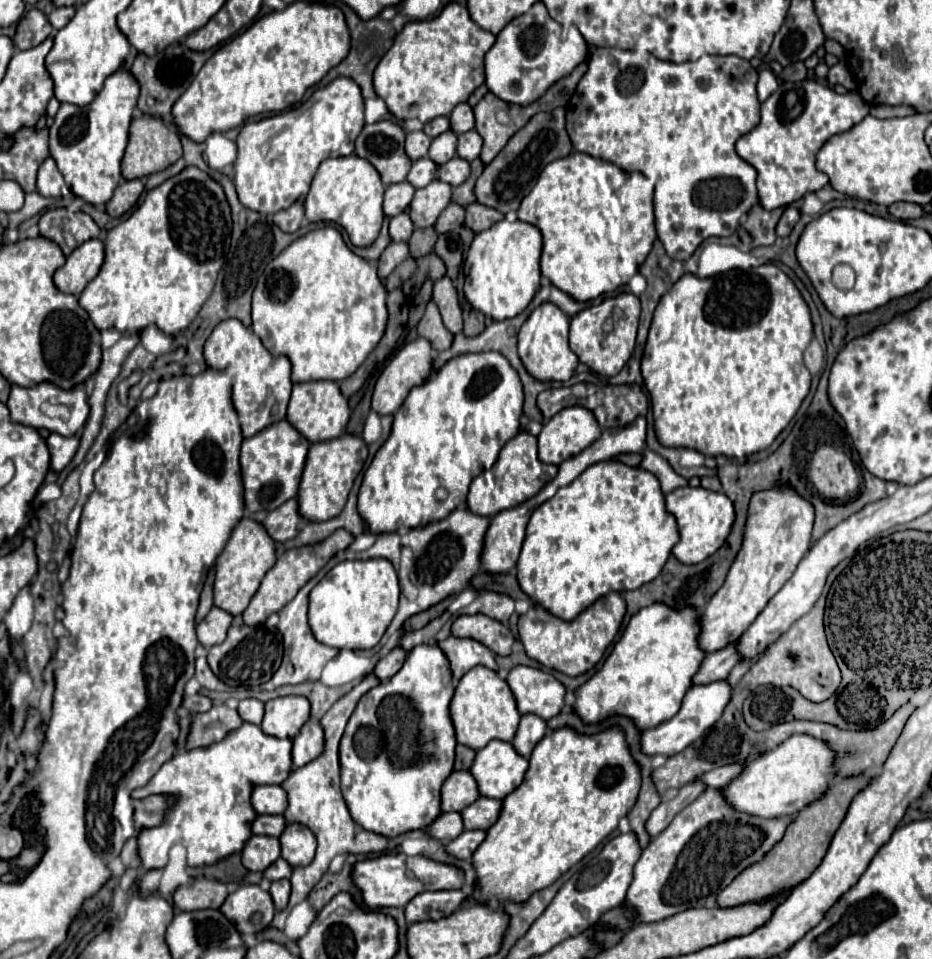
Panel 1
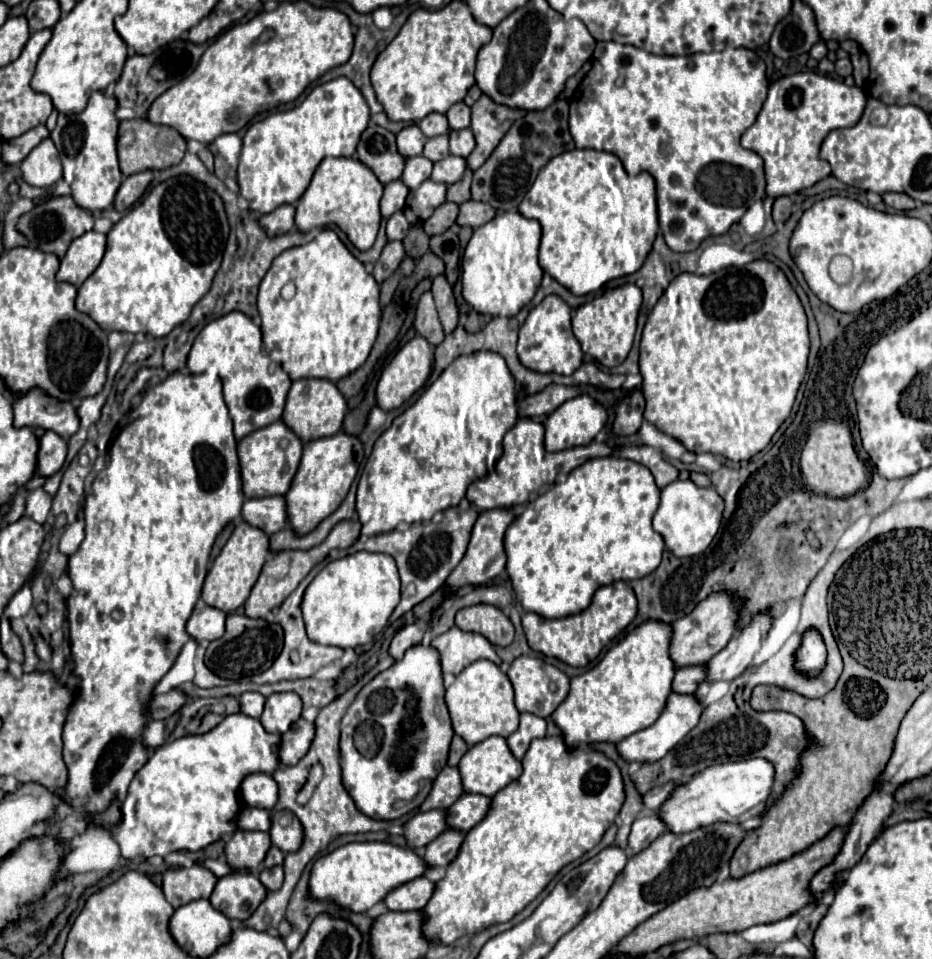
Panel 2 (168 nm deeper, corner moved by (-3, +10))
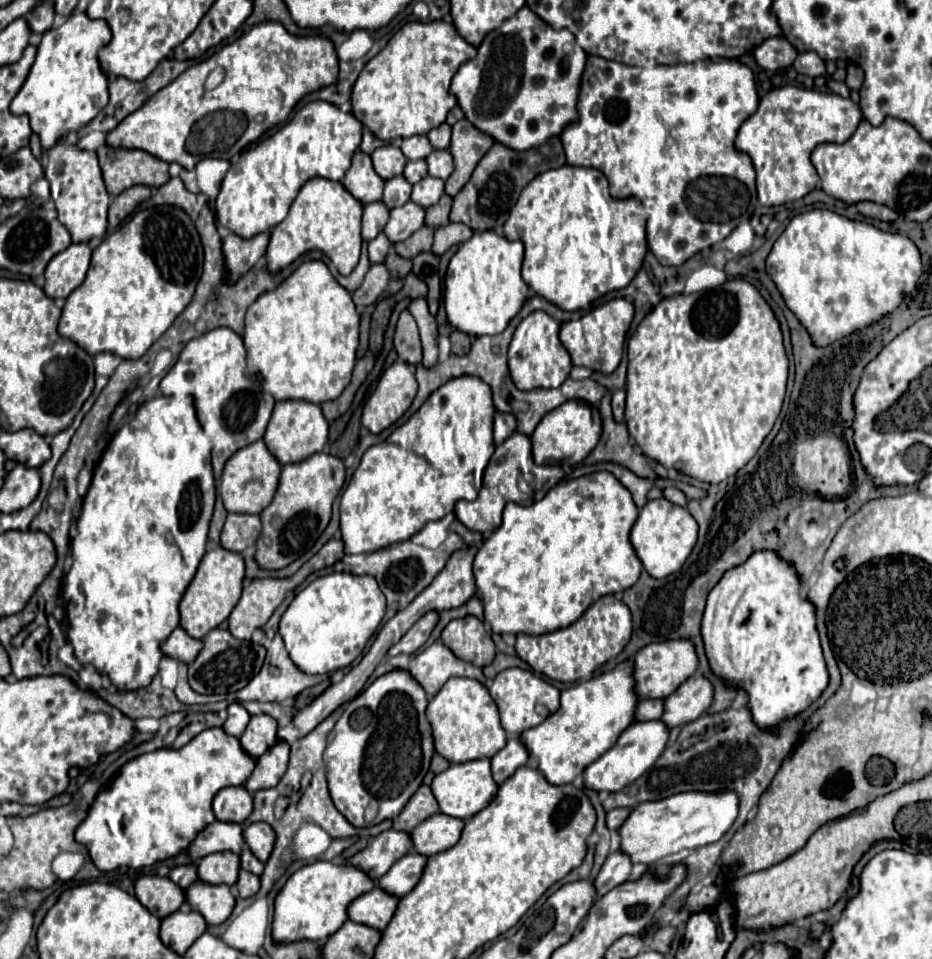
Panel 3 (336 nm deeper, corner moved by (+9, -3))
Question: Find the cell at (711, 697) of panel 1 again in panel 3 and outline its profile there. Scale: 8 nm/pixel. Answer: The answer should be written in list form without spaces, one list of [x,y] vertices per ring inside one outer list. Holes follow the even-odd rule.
[[[646,721],[646,723],[634,723],[630,725],[618,741],[604,753],[600,755],[594,763],[590,763],[584,769],[584,787],[594,789],[594,791],[610,791],[618,793],[624,789],[628,783],[636,781],[644,771],[648,771],[654,761],[662,755],[666,741],[668,741],[668,727],[662,721]]]

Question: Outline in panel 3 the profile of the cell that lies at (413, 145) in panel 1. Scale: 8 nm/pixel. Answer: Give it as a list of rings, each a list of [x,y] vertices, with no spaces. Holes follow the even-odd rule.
[[[384,145],[384,147],[378,147],[372,155],[372,165],[376,169],[376,173],[388,181],[396,175],[402,175],[404,171],[404,165],[406,165],[406,157],[402,155],[402,151],[394,145]]]

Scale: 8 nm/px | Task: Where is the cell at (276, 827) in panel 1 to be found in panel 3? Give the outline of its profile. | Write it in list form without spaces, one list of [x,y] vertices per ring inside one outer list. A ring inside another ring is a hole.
[[[214,821],[196,835],[192,845],[188,845],[188,849],[186,849],[186,855],[192,861],[198,861],[198,859],[202,859],[210,853],[218,853],[218,851],[240,853],[242,847],[244,847],[242,825]]]

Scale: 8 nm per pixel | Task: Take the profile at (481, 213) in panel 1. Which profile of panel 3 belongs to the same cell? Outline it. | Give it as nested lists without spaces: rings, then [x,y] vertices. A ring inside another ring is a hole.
[[[448,223],[444,227],[438,227],[434,233],[434,245],[432,245],[432,253],[436,253],[438,257],[448,251],[452,245],[464,243],[472,237],[470,227],[466,227],[464,223]]]

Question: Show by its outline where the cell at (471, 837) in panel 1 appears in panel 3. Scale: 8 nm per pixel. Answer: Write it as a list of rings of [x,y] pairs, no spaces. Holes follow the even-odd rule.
[[[406,853],[402,859],[398,859],[390,871],[378,879],[378,887],[394,897],[402,897],[410,893],[420,881],[420,873],[424,871],[426,857],[418,853]]]

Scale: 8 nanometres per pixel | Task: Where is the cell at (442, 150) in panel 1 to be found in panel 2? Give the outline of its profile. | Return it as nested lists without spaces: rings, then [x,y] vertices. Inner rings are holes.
[[[434,136],[434,138],[428,138],[426,146],[424,146],[424,152],[422,152],[426,158],[430,158],[432,162],[438,162],[442,158],[446,158],[450,154],[450,148],[448,148],[448,136]]]

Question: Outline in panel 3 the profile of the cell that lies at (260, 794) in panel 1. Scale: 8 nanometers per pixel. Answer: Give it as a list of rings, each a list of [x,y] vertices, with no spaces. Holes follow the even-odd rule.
[[[224,787],[212,801],[216,819],[226,823],[244,823],[252,813],[252,805],[252,795],[244,787]]]

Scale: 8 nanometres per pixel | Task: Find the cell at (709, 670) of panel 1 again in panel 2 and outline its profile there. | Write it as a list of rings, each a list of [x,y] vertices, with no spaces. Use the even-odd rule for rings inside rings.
[[[696,664],[696,666],[680,668],[676,672],[674,682],[672,682],[672,690],[680,692],[680,694],[692,694],[706,680],[706,674],[708,674],[706,664]]]

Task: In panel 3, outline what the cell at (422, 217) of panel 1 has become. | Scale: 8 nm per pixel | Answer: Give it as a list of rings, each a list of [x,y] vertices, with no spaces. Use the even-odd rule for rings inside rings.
[[[408,201],[402,207],[390,211],[390,219],[384,227],[384,235],[388,237],[390,243],[400,243],[408,239],[414,231],[418,231],[422,225],[424,225],[424,209]]]

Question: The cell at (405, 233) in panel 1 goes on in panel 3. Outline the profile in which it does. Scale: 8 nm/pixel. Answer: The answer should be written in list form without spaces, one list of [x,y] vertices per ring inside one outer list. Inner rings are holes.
[[[380,233],[376,239],[372,239],[368,243],[368,259],[370,259],[370,263],[372,265],[382,263],[386,259],[388,251],[390,251],[390,241],[388,241],[388,237],[384,233]]]

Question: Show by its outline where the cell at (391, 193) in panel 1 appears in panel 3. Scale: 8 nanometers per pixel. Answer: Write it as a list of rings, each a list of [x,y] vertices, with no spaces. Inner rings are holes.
[[[382,201],[368,203],[364,207],[364,215],[362,215],[362,239],[372,241],[384,229],[388,215],[390,215],[390,211]]]

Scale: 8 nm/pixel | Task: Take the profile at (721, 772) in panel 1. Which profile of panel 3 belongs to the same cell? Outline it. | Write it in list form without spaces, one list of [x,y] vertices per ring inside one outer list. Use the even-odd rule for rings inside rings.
[[[612,809],[612,811],[608,811],[606,813],[606,827],[608,829],[618,829],[624,823],[624,819],[628,817],[628,813],[630,813],[630,809]]]

